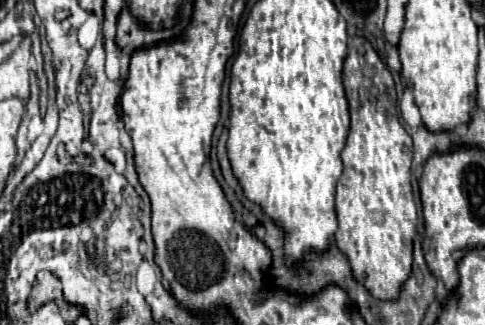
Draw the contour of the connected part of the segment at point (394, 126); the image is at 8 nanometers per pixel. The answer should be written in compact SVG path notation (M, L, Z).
M348 38L348 58L344 62L344 88L350 104L350 134L342 150L344 170L336 188L336 246L348 258L355 280L378 300L398 300L402 284L412 274L412 244L416 238L418 210L410 184L412 138L406 134L398 118L396 88L390 70L380 60L376 50L364 38Z

